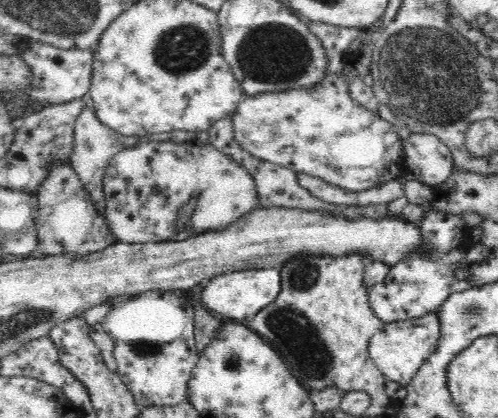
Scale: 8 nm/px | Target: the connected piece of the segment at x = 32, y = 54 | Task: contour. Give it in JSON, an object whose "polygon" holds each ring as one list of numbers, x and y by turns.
{"polygon":[[30,39,29,46,22,52,22,59,31,67,30,100,61,104,88,96,93,72,93,49,70,48,65,50,50,44]]}

